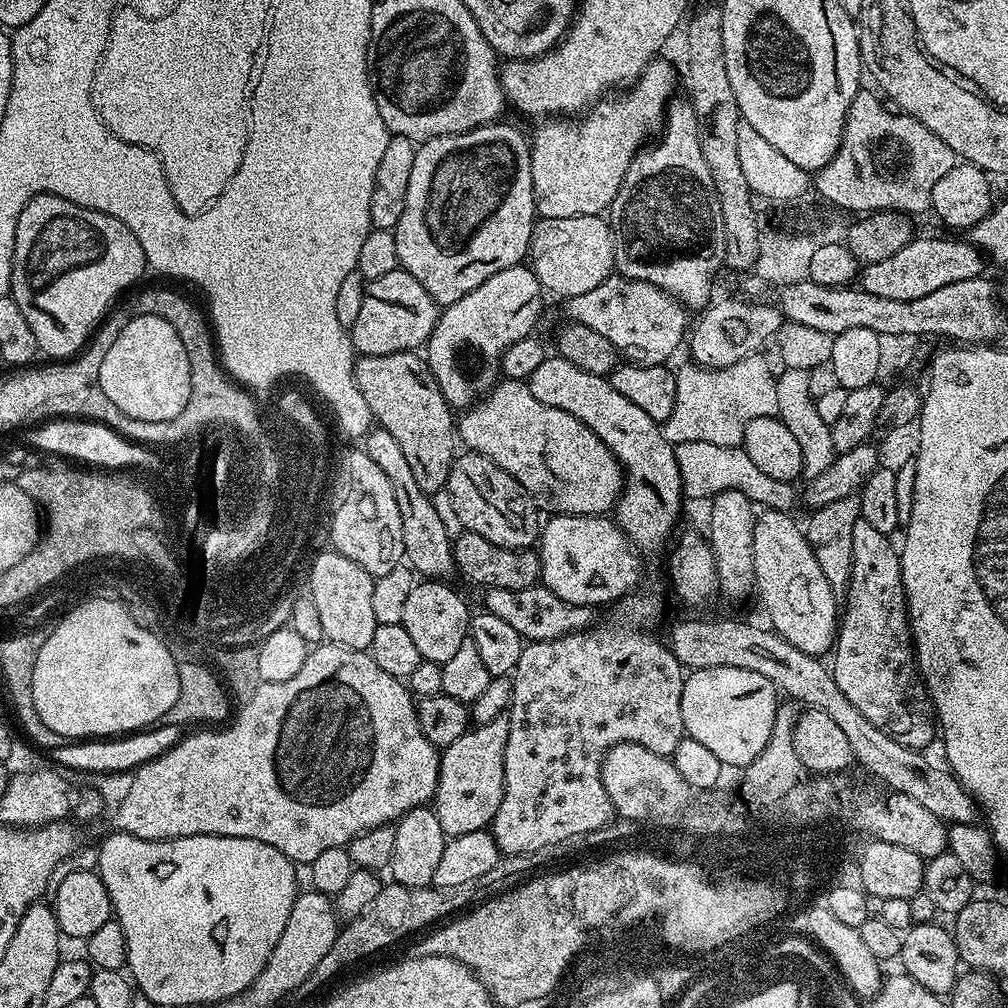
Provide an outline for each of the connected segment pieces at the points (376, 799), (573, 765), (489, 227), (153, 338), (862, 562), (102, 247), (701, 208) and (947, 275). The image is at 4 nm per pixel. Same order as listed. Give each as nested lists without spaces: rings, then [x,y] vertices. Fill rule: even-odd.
[[[331,642],[321,643],[309,651],[306,662],[302,662],[302,670],[298,670],[294,678],[286,678],[286,682],[260,683],[252,697],[243,701],[241,708],[244,709],[241,712],[239,709],[231,723],[224,726],[229,728],[200,730],[197,731],[200,732],[197,736],[185,735],[180,743],[168,752],[137,768],[132,776],[133,780],[129,782],[128,789],[124,792],[124,797],[120,800],[120,805],[116,808],[115,827],[121,832],[143,840],[173,840],[183,836],[254,838],[258,842],[274,846],[274,850],[286,854],[286,858],[297,865],[307,866],[314,858],[318,858],[318,854],[326,850],[343,848],[364,832],[383,824],[392,824],[410,810],[425,807],[435,797],[440,773],[440,752],[418,726],[416,705],[417,701],[407,683],[396,680],[394,674],[386,674],[386,670],[378,667],[378,662],[374,662],[374,658],[367,651],[344,648],[340,644]]]
[[[633,590],[627,596],[621,596],[611,605],[608,620],[593,623],[590,628],[580,632],[566,634],[553,640],[534,640],[525,643],[522,654],[516,663],[512,677],[512,704],[507,710],[508,737],[506,738],[506,754],[504,755],[504,797],[498,806],[498,814],[494,814],[490,825],[492,837],[496,839],[503,855],[526,855],[528,853],[543,853],[543,848],[552,848],[555,844],[564,844],[575,836],[587,837],[614,820],[614,809],[610,798],[604,793],[604,783],[600,777],[602,757],[615,744],[641,744],[646,750],[654,750],[654,754],[671,757],[680,740],[685,739],[684,723],[682,722],[682,690],[686,669],[674,658],[667,643],[648,631],[664,616],[664,604],[656,596],[648,592]]]
[[[493,122],[469,132],[435,136],[417,147],[410,187],[406,190],[406,210],[402,210],[394,231],[400,267],[422,282],[437,306],[458,302],[458,298],[482,286],[490,274],[521,263],[532,247],[532,228],[538,217],[532,193],[530,140],[514,125],[504,123]]]
[[[143,314],[133,315],[126,322],[122,334],[114,341],[114,346],[106,350],[106,358],[102,358],[100,367],[100,385],[102,394],[122,410],[124,416],[129,416],[142,422],[166,422],[180,413],[184,408],[184,400],[188,396],[188,360],[184,360],[184,349],[180,348],[182,338],[178,338],[178,330],[172,332],[174,326],[168,328],[164,324],[166,318],[146,316]]]
[[[854,522],[854,542],[852,543],[852,569],[846,599],[842,604],[842,623],[836,633],[834,655],[830,660],[832,677],[838,682],[838,690],[870,718],[882,734],[894,738],[904,748],[927,749],[928,743],[938,736],[938,721],[932,707],[932,698],[916,663],[916,653],[912,642],[912,629],[908,622],[908,600],[904,597],[902,570],[897,545],[892,545],[889,537],[883,536],[870,522]]]
[[[45,192],[40,196],[30,198],[30,202],[26,202],[26,206],[18,214],[16,241],[14,242],[14,254],[12,255],[12,286],[10,294],[14,298],[14,302],[18,302],[18,310],[22,310],[22,315],[26,318],[30,330],[34,330],[37,349],[39,349],[43,355],[44,352],[48,355],[45,357],[71,358],[77,355],[77,353],[87,345],[88,341],[92,339],[96,329],[100,327],[102,321],[109,315],[113,305],[119,301],[116,299],[118,299],[131,284],[138,283],[140,275],[146,272],[147,268],[148,259],[142,254],[142,246],[138,243],[138,238],[134,238],[134,234],[130,234],[130,230],[126,226],[122,226],[122,222],[118,222],[118,218],[110,218],[110,214],[102,214],[98,210],[83,208],[74,202],[70,202],[66,198],[58,198]]]
[[[687,99],[679,100],[668,105],[663,129],[655,143],[641,150],[630,162],[612,203],[610,225],[615,271],[631,280],[658,286],[685,309],[703,310],[714,296],[712,279],[724,264],[724,227],[714,178],[702,154],[700,122],[691,103]]]
[[[932,236],[929,240],[914,238],[891,258],[863,265],[858,276],[858,284],[865,292],[878,294],[878,298],[926,298],[926,294],[934,294],[934,290],[950,286],[950,282],[962,282],[966,278],[984,276],[984,264],[986,265],[984,253],[965,239],[943,240],[940,236]]]

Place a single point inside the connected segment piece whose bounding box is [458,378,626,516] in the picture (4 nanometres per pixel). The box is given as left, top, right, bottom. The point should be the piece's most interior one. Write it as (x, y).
(566, 469)

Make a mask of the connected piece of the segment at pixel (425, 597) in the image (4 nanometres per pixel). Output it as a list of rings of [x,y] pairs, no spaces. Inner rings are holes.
[[[436,578],[421,579],[410,590],[406,597],[406,606],[402,610],[400,623],[406,634],[418,645],[421,660],[429,660],[435,664],[450,662],[450,657],[462,646],[464,640],[470,636],[470,611],[468,604],[448,585]]]

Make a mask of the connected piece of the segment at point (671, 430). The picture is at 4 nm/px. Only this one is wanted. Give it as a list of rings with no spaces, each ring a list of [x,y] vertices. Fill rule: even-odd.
[[[764,354],[747,356],[734,366],[702,368],[687,362],[675,369],[678,394],[674,394],[674,410],[662,422],[664,437],[673,446],[682,442],[712,442],[717,446],[743,445],[746,426],[754,418],[776,416],[780,399],[776,389],[777,373],[772,372]]]

